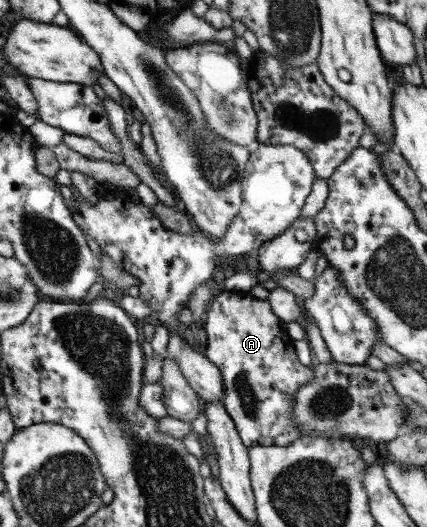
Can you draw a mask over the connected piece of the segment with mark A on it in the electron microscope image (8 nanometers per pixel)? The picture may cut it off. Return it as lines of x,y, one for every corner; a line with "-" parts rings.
224,290
211,302
207,312
206,357
223,373
226,383
223,403
248,449
286,447
303,437
311,437
296,425
294,405
299,388
315,379
314,365
301,363
296,341
285,328
271,303
255,299
249,292

